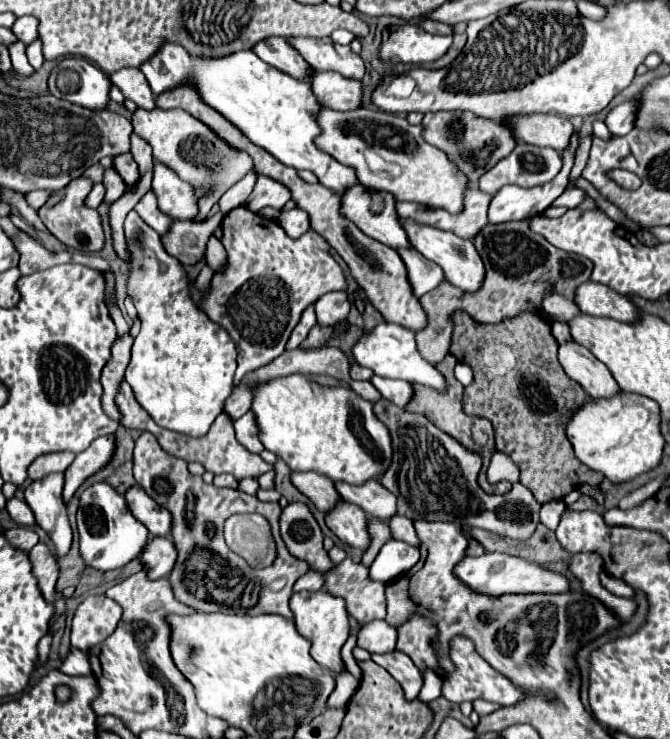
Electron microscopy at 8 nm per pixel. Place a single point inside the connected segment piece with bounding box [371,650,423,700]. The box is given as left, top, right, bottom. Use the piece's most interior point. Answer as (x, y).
(398, 664)

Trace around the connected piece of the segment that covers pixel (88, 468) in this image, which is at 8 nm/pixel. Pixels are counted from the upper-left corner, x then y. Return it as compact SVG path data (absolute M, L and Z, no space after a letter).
M115 434L111 436L103 436L103 438L97 438L91 442L91 446L83 452L79 452L75 456L75 460L71 462L71 466L65 470L64 473L64 487L63 487L63 502L69 504L71 496L75 494L75 490L93 474L97 474L99 470L103 470L113 454L115 454Z

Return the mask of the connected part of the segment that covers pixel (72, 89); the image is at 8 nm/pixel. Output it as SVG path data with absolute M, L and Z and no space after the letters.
M65 58L57 62L49 76L49 92L55 98L91 110L107 108L111 100L109 90L111 90L109 76L83 58Z

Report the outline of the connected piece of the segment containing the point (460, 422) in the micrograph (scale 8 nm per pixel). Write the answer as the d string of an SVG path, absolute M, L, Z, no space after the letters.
M451 352L437 364L439 372L443 372L443 376L447 376L447 382L449 382L449 390L447 390L445 394L439 394L439 392L431 390L431 388L415 386L415 400L411 400L411 406L407 406L405 410L407 410L407 412L415 412L415 414L423 414L423 416L429 418L439 430L443 430L443 432L447 432L449 436L453 436L453 438L455 438L459 444L463 444L467 450L479 454L479 456L483 458L483 468L481 468L481 472L479 472L479 486L481 486L487 494L505 494L505 492L511 490L511 482L501 480L501 482L497 482L497 484L489 484L489 482L487 482L487 476L485 476L487 466L489 466L489 460L491 460L491 456L493 456L493 452L495 452L495 430L493 430L493 426L491 426L489 420L485 420L485 418L475 418L475 416L467 416L467 414L463 412L463 404L461 404L461 402L463 402L463 390L465 390L465 388L463 388L463 386L459 384L459 380L455 380L455 376L453 376L455 364L457 364L457 358L455 358Z

